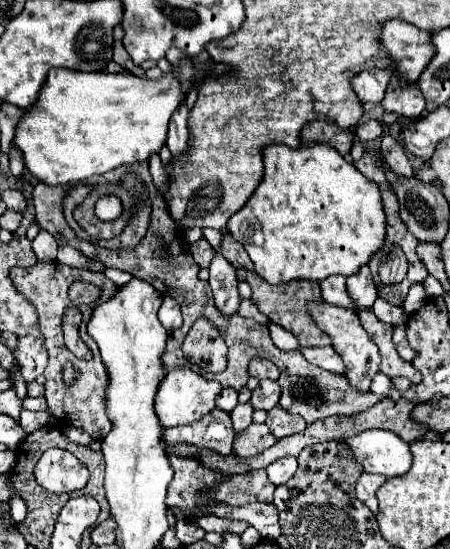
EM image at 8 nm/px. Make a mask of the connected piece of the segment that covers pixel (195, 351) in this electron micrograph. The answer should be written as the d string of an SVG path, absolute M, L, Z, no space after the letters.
M199 318L193 324L193 328L183 340L183 352L187 354L191 364L199 364L205 372L223 372L227 366L225 340L207 318Z

